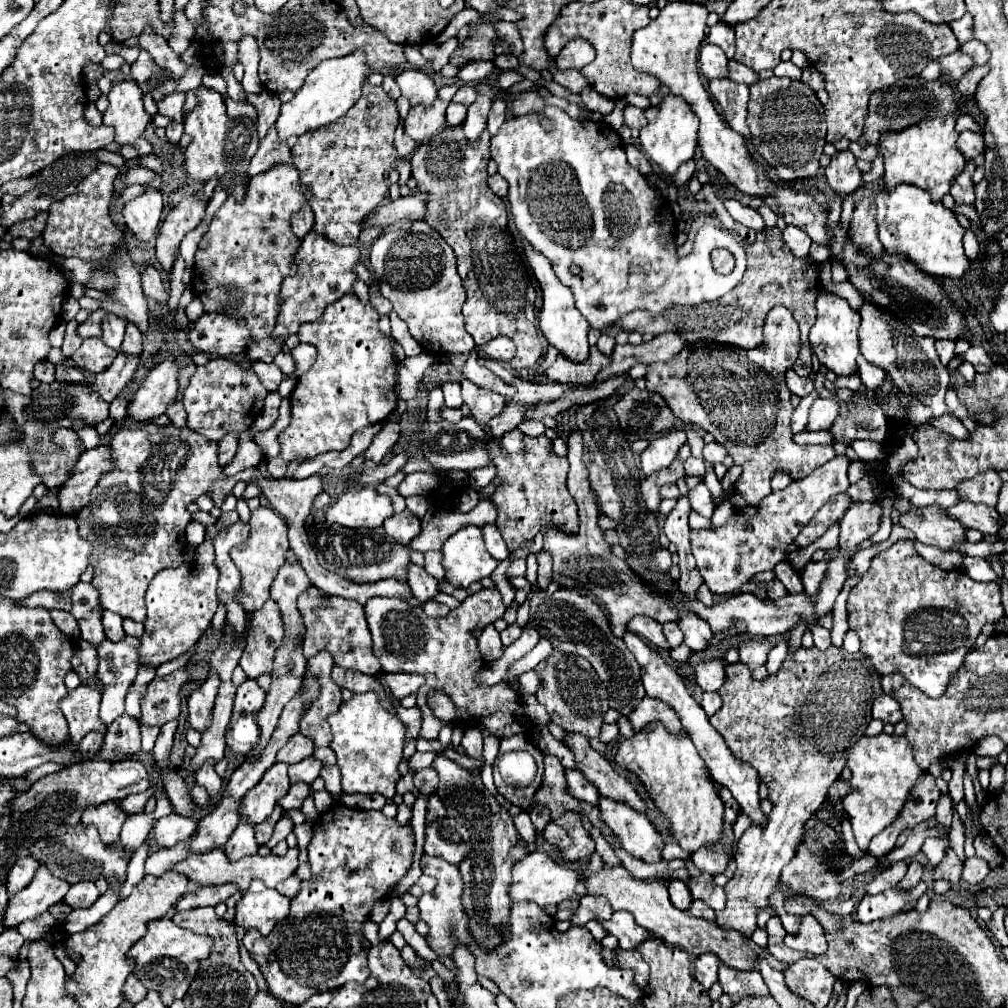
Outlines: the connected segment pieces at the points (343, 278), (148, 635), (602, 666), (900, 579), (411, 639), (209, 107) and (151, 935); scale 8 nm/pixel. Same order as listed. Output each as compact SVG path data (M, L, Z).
M306 236L302 240L302 246L294 254L294 264L298 266L296 276L288 276L282 282L282 304L278 310L272 338L286 340L290 334L298 334L298 328L306 322L314 322L316 318L320 318L328 304L342 298L342 294L350 294L352 284L356 282L352 268L358 262L358 246L338 246L334 242L326 242L326 238L322 236Z
M212 540L200 544L190 562L178 570L162 570L150 582L146 592L148 618L144 622L144 636L140 646L140 662L150 666L160 666L168 660L178 658L188 648L192 648L198 638L206 632L212 622L212 616L218 608L218 568L214 566L214 548Z
M560 588L554 594L532 590L528 594L528 602L530 602L528 624L534 626L542 638L548 638L552 646L562 650L564 654L576 654L586 658L596 670L598 678L608 688L610 708L618 710L622 716L630 716L638 702L642 702L644 698L638 662L634 662L634 656L626 650L624 642L612 634L608 618L604 616L602 608L592 598L580 594L578 590L566 588Z
M898 540L888 552L878 554L848 598L848 626L860 636L860 652L874 662L878 674L900 672L916 688L934 698L944 694L948 680L962 666L966 652L972 650L980 628L986 622L996 622L1000 616L1004 616L1004 608L996 582L976 582L962 568L946 572L918 556L910 540Z
M482 588L480 592L468 596L458 608L450 610L446 616L432 618L420 606L412 606L406 600L398 598L370 598L364 604L368 628L374 640L374 654L378 656L384 672L406 672L406 674L422 674L426 678L424 686L420 686L416 694L416 706L422 710L422 728L420 736L426 740L438 738L438 732L444 722L440 722L426 704L426 696L430 690L442 690L448 694L456 706L470 710L470 720L466 722L450 722L450 728L470 728L476 726L480 730L488 730L498 740L524 734L530 736L532 724L522 712L522 702L516 692L508 684L496 686L478 686L474 676L486 662L478 650L478 638L472 634L476 628L484 629L494 621L502 618L506 607L497 588Z
M200 86L198 90L200 106L188 114L184 120L184 130L194 138L194 142L186 148L186 160L184 160L184 170L186 176L194 184L206 184L212 176L218 176L218 184L236 198L236 202L242 202L246 196L246 186L248 186L248 164L250 158L258 150L258 134L256 126L250 122L250 126L242 124L238 118L228 118L226 116L226 106L224 98L210 88Z
M170 918L152 920L148 924L148 932L144 938L140 938L132 948L128 958L136 960L136 972L140 976L140 982L148 990L156 990L166 1006L170 1006L174 1000L184 998L190 982L194 980L194 974L198 972L198 962L206 958L212 950L212 942L206 936L190 934L188 930L178 928Z

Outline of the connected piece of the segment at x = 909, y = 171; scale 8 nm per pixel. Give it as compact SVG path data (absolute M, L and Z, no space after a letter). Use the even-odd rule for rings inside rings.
M932 118L920 124L902 130L900 134L882 134L880 152L884 156L884 188L894 190L898 184L912 184L922 190L928 190L934 200L942 200L944 194L950 192L954 178L964 170L966 158L958 154L956 140L958 132L954 130L956 118Z

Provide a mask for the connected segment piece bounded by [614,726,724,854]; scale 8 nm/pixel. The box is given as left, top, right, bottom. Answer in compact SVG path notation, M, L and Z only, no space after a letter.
M648 726L636 736L622 740L614 764L616 768L630 770L638 776L648 796L654 800L656 808L668 822L668 834L688 854L694 854L702 846L710 846L722 840L724 804L714 792L712 780L704 776L708 772L706 764L702 762L690 738L674 738L674 734L666 734L662 726Z

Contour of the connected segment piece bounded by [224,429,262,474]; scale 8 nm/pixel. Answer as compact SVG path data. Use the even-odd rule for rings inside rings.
M247 429L240 434L236 456L232 458L232 462L224 470L226 470L226 474L236 474L236 472L242 472L246 468L256 468L260 462L262 462L260 448L256 446Z

